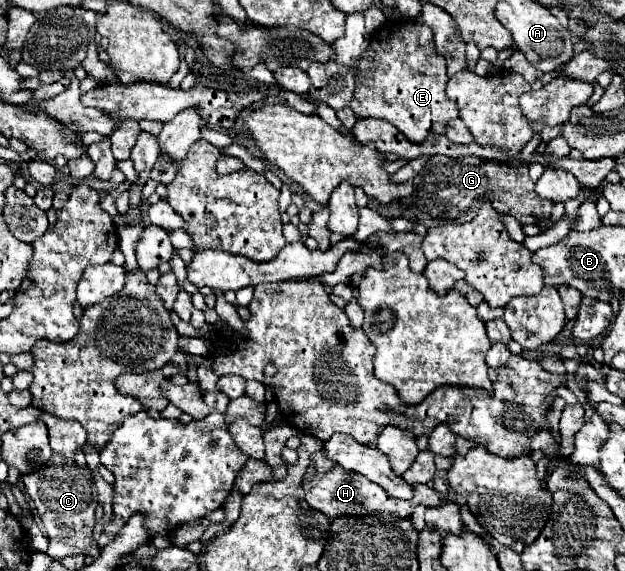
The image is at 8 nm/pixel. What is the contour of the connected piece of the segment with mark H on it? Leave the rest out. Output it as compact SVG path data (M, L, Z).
M311 461L305 475L303 475L303 491L305 491L305 501L325 513L327 517L339 517L339 515L369 515L369 513L395 513L395 515L411 515L413 509L417 505L425 505L425 507L435 507L441 503L439 493L431 487L431 485L415 485L415 497L409 501L401 501L395 499L391 495L387 495L377 483L371 483L367 477L359 475L359 473L347 473L343 467L339 467L337 463L333 465L333 469L329 469L325 473L325 477L317 475L317 467Z

